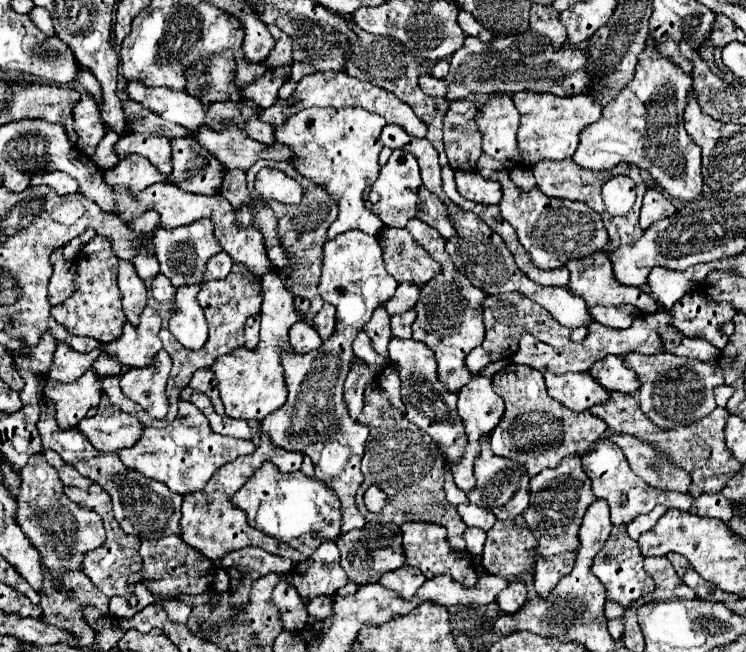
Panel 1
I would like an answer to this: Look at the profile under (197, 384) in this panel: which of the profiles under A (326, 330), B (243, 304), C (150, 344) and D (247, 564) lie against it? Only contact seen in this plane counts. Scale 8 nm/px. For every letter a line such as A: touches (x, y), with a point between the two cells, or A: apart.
A: apart
B: touches (195, 371)
C: apart
D: apart

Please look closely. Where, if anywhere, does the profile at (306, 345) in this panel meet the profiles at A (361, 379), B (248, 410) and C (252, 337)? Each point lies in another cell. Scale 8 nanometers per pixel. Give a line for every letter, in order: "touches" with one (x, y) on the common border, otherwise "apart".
A: apart
B: touches (288, 332)
C: apart

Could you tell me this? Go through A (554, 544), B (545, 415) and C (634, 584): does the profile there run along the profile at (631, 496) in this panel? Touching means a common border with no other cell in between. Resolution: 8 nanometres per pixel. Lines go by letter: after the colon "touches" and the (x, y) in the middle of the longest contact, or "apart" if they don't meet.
A: touches (587, 475)
B: touches (592, 444)
C: touches (619, 523)

